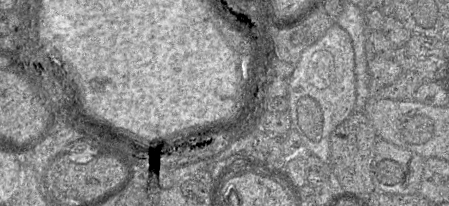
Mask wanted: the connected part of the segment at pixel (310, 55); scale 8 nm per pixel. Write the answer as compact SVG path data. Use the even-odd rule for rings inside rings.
M334 23L314 44L300 55L288 84L288 116L291 129L295 130L304 142L308 153L316 155L329 164L330 135L334 129L356 111L355 58L351 37L346 30Z

